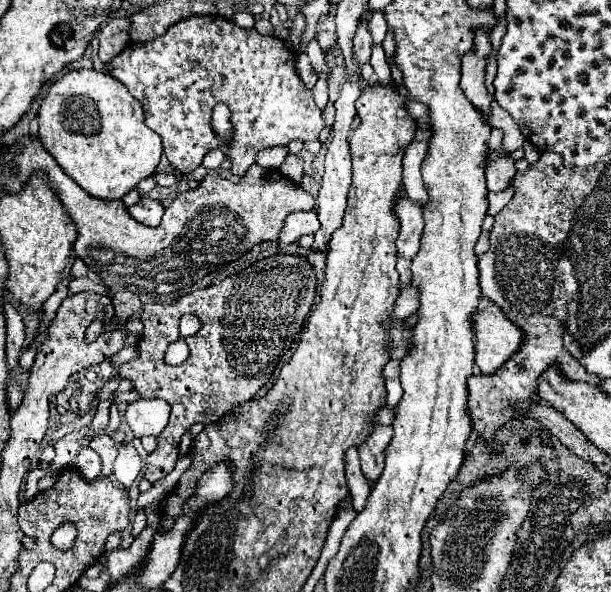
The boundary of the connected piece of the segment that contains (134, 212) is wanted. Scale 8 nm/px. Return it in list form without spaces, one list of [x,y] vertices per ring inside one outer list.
[[[140,198],[134,206],[128,208],[130,216],[146,226],[158,226],[164,214],[164,206],[152,198]]]

